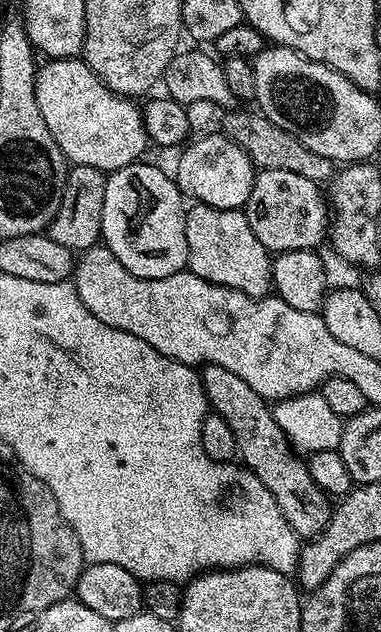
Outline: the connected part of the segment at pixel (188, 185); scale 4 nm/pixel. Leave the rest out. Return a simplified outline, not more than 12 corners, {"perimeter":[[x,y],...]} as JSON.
{"perimeter":[[207,133],[178,152],[188,200],[246,208],[257,168],[234,141]]}

